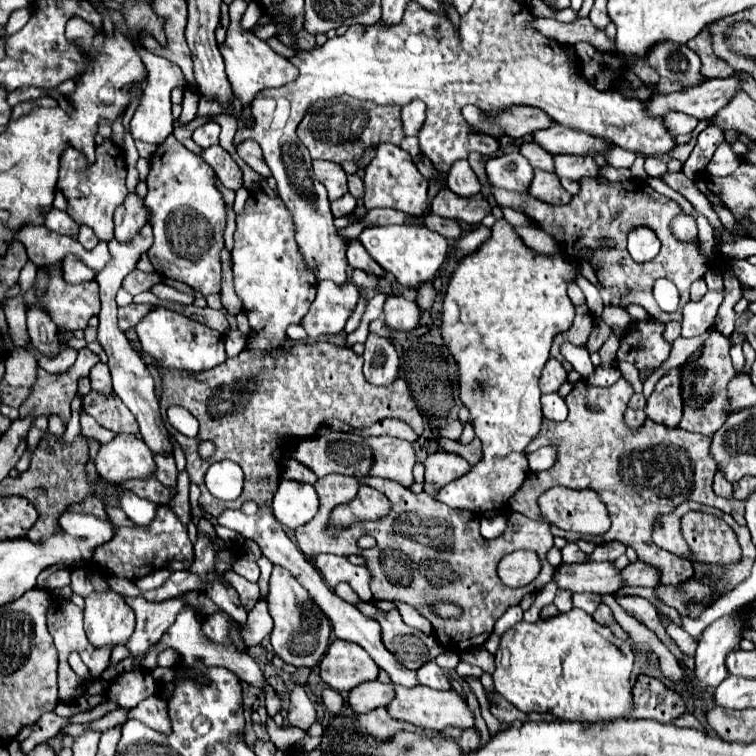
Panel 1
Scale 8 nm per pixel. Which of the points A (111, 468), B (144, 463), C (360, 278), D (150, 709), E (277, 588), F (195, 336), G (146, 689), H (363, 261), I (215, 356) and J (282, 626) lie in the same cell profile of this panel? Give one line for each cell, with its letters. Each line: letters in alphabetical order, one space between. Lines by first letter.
A B
C
D
E J
F I
G
H

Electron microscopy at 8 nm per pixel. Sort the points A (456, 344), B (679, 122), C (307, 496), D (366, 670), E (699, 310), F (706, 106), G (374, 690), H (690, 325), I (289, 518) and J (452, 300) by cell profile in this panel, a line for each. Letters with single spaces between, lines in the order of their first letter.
A J
B
C I
D
E H
F
G

